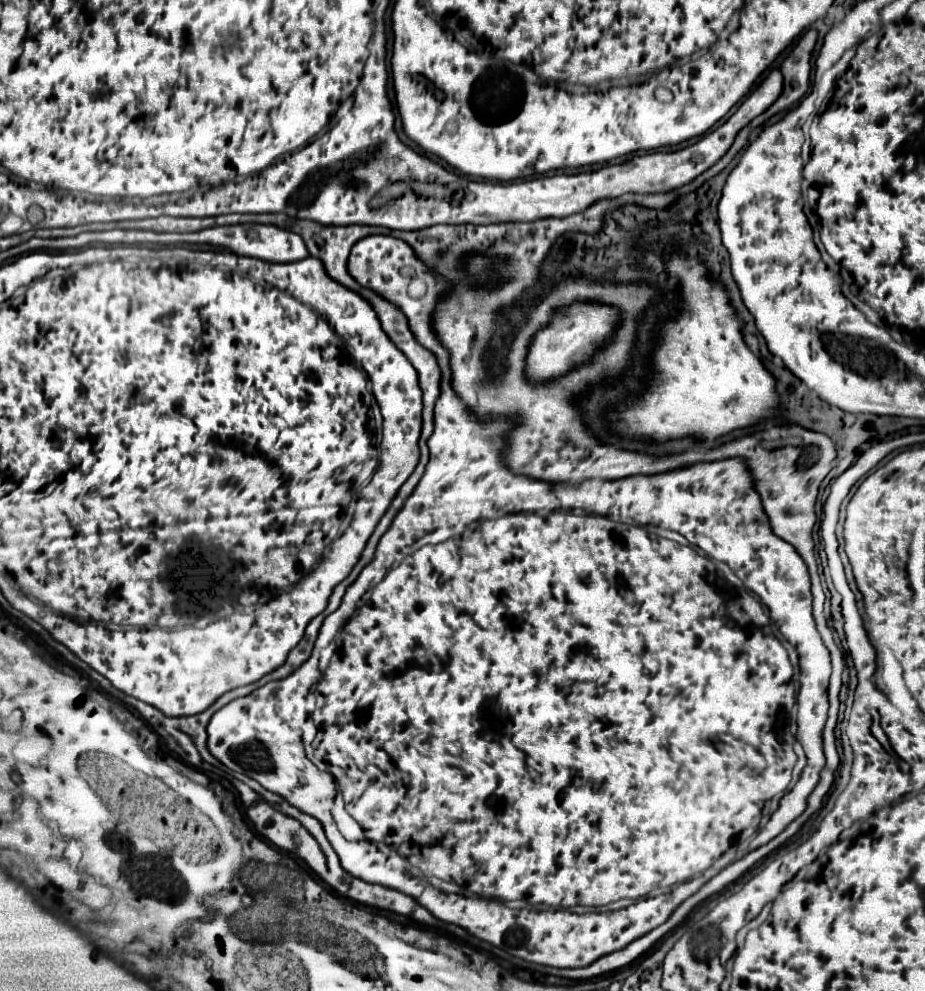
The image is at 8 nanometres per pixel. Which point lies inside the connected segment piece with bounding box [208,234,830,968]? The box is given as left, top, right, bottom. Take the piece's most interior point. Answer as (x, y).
(560, 750)

